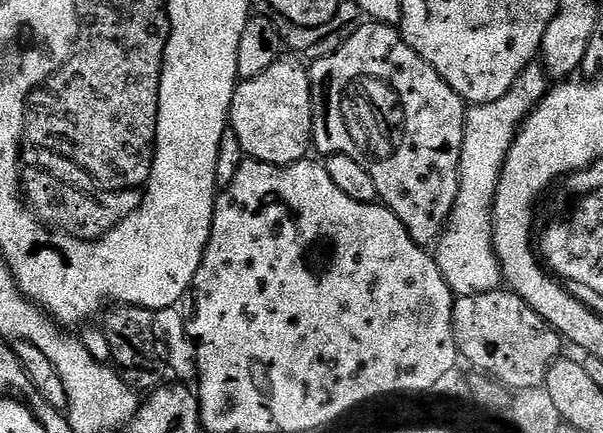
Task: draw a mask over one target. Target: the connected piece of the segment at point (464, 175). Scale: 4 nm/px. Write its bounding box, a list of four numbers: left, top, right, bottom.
[435,62,551,297]

